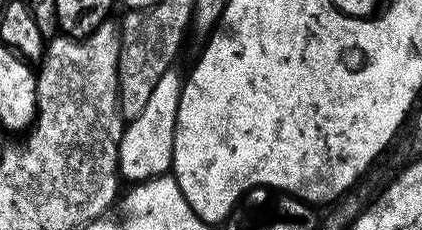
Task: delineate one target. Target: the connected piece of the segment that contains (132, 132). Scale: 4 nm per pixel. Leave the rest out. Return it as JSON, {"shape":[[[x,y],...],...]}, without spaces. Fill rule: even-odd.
{"shape":[[[177,69],[165,71],[163,77],[159,77],[159,85],[155,85],[155,93],[151,93],[151,101],[147,101],[147,109],[143,109],[139,117],[126,122],[125,131],[121,135],[117,166],[122,180],[136,185],[147,179],[154,179],[156,175],[170,174],[182,86],[183,75],[180,75]]]}

